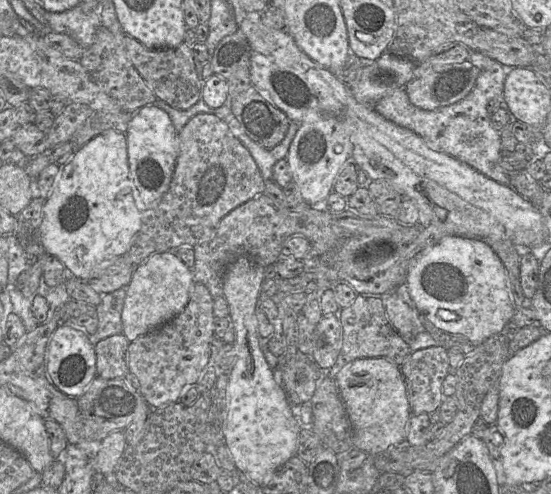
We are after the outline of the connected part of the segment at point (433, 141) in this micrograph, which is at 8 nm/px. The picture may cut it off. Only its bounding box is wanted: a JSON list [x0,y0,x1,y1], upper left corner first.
[372,51,518,185]

